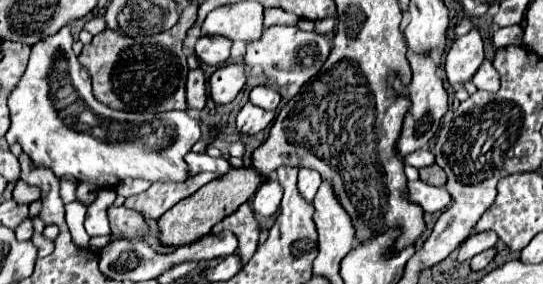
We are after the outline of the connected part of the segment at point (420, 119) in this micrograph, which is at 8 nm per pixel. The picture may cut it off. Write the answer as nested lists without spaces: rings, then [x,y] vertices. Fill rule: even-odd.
[[[408,52],[408,62],[412,68],[412,84],[404,86],[400,80],[394,80],[394,90],[412,100],[412,108],[408,110],[408,116],[404,118],[404,128],[402,128],[402,134],[398,140],[398,152],[404,158],[408,154],[424,148],[430,142],[430,138],[436,134],[436,130],[440,126],[442,116],[448,110],[448,94],[442,86],[442,78],[436,74],[436,64],[432,62],[432,58]]]

